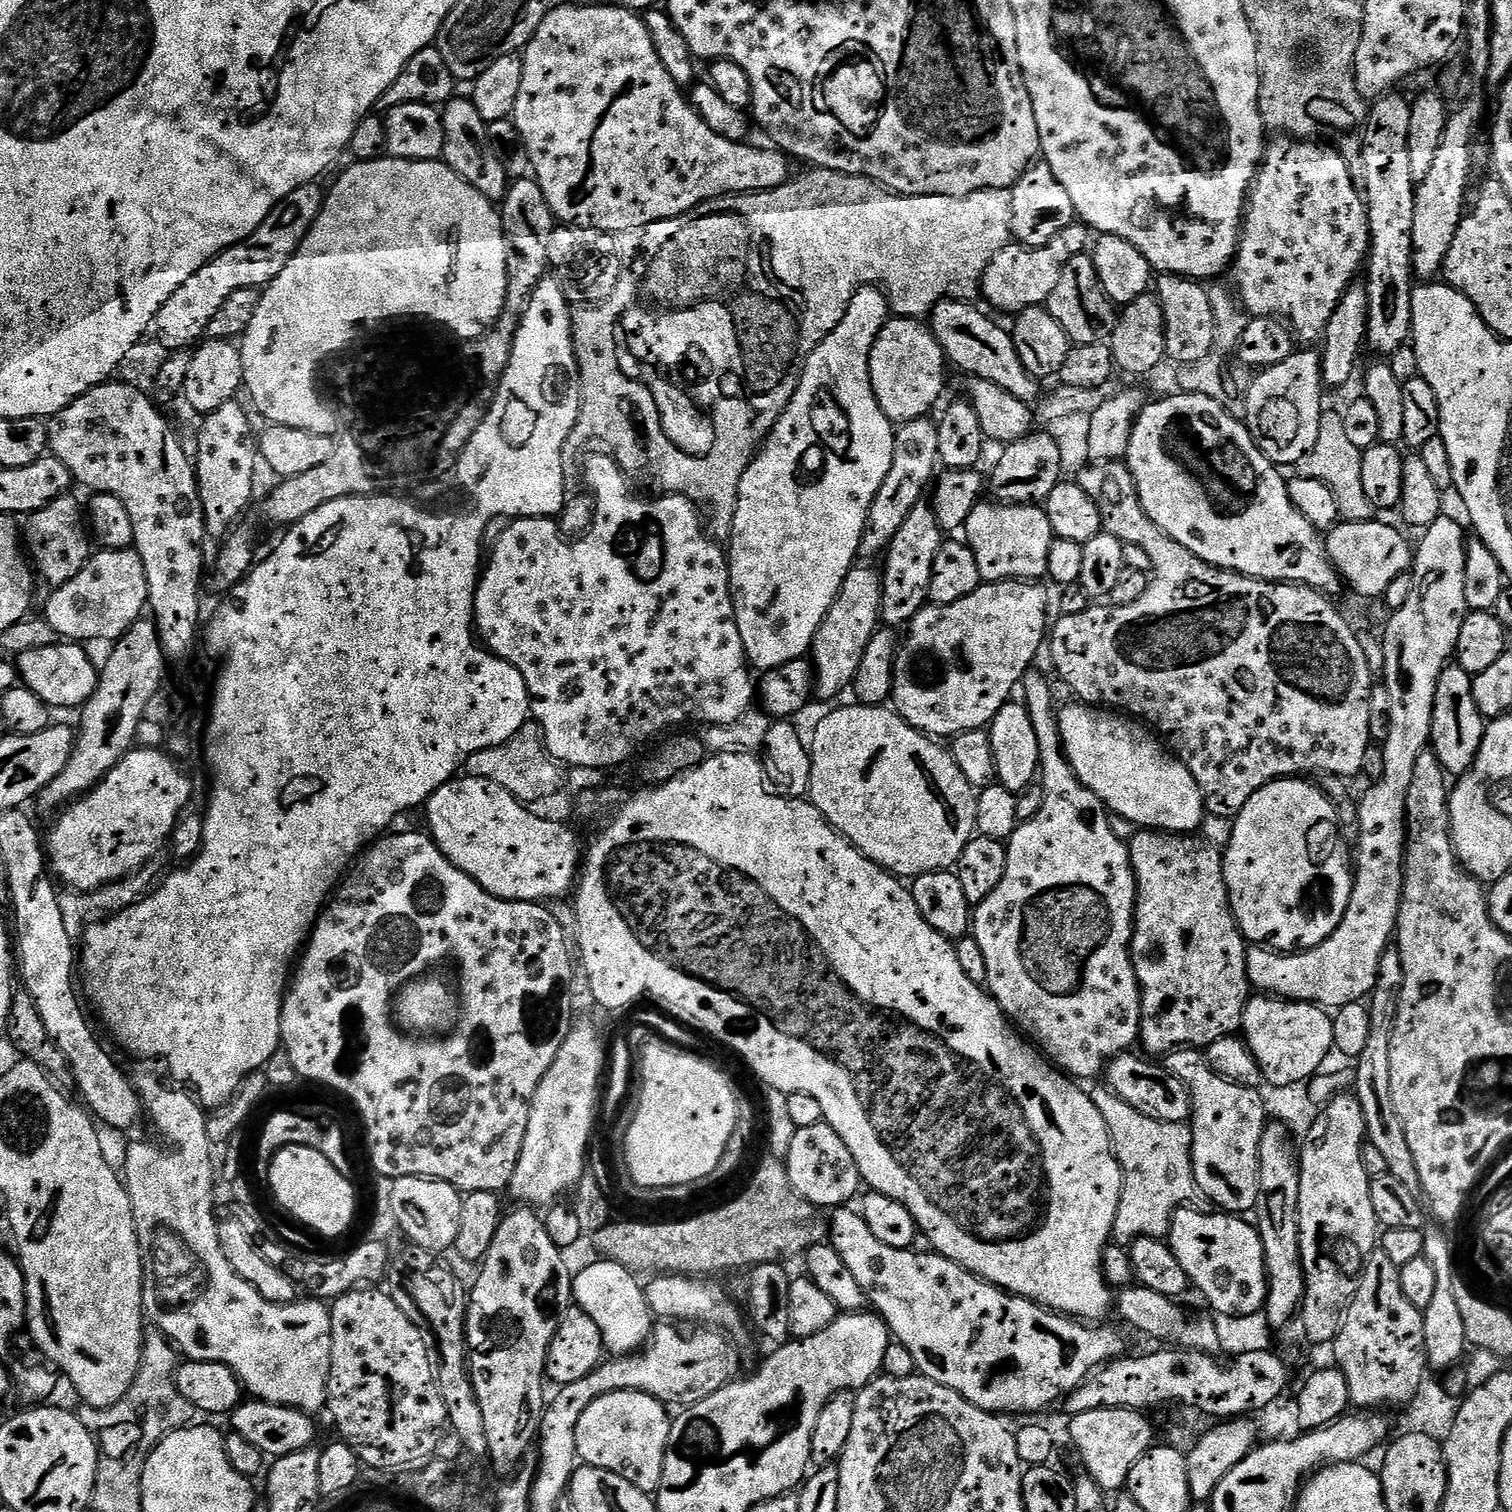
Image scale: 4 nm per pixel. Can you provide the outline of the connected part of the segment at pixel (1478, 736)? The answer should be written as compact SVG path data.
M1449 663L1438 678L1438 690L1434 694L1430 748L1444 767L1445 773L1452 778L1459 778L1472 769L1484 741L1486 717L1474 702L1473 679L1459 664Z

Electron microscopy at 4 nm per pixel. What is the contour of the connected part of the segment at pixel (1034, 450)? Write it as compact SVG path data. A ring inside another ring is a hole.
M1033 431L1015 440L1013 444L1003 449L1000 461L992 468L990 476L990 496L993 501L1002 504L1035 504L1043 505L1044 500L1054 490L1054 486L1062 483L1060 463L1062 457L1058 452L1058 445L1047 431Z

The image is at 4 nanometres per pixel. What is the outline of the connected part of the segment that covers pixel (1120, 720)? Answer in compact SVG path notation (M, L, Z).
M1083 702L1063 705L1058 715L1060 737L1064 743L1068 765L1087 788L1094 790L1094 794L1104 803L1105 808L1115 815L1117 812L1118 815L1140 824L1136 826L1143 826L1148 830L1163 830L1169 834L1192 834L1203 825L1206 815L1204 798L1190 770L1186 770L1182 761L1166 750L1165 745L1143 723L1127 715Z

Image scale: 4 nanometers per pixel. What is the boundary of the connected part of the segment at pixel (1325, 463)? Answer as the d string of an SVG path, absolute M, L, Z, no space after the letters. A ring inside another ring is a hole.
M1339 411L1330 412L1323 417L1322 435L1315 453L1303 461L1303 475L1332 487L1332 493L1338 502L1338 510L1345 521L1371 520L1374 516L1374 509L1370 498L1366 498L1366 489L1362 487L1362 458L1364 453L1358 446L1350 443L1350 438L1346 434L1346 422L1343 415Z

